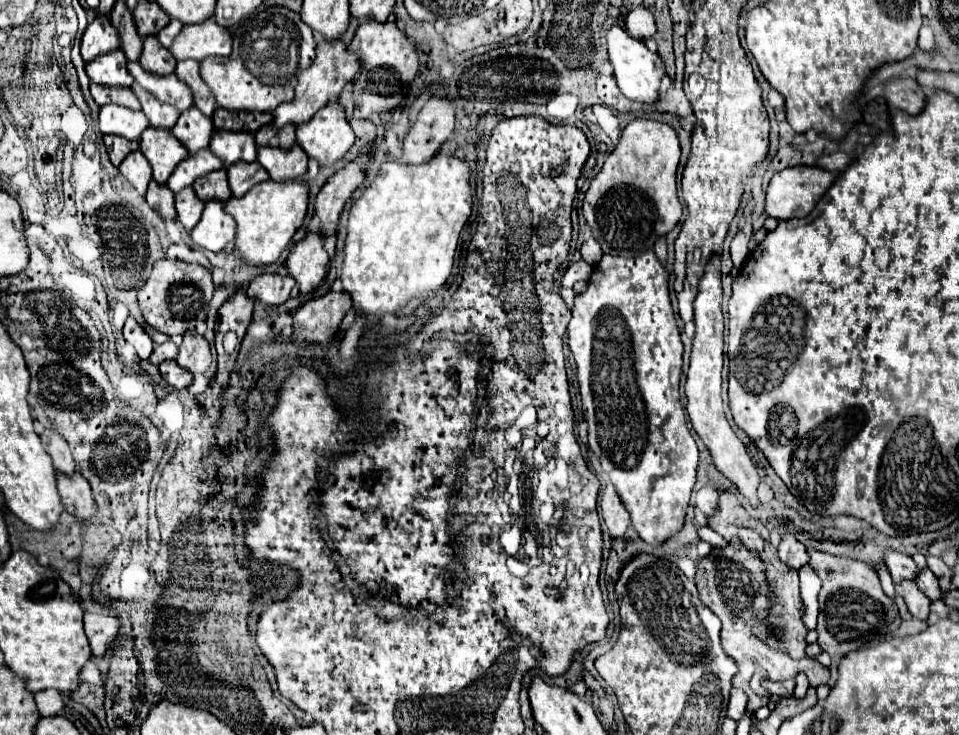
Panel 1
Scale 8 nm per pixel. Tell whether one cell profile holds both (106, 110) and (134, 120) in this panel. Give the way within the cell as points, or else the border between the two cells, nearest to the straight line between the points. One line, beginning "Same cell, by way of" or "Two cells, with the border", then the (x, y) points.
Same cell, by way of (116, 110)

